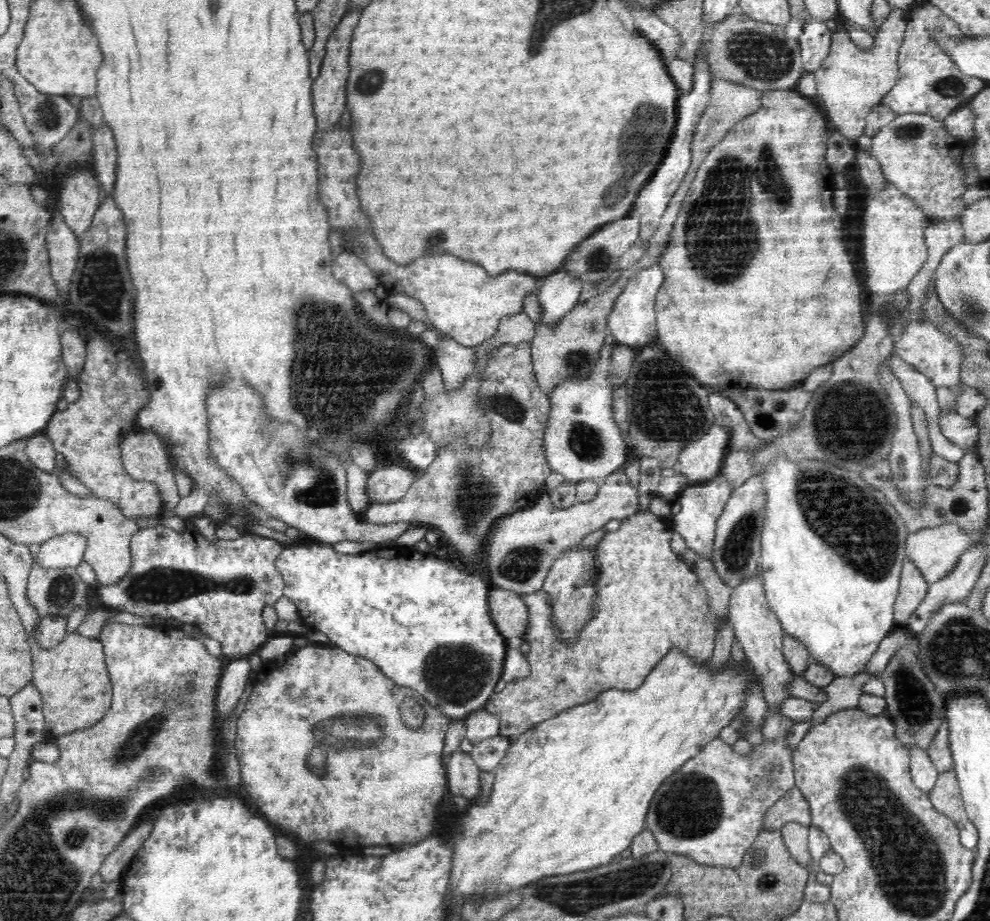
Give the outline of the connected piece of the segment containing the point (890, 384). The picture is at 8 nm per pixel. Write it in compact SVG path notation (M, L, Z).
M884 360L884 364L880 366L878 375L880 375L880 385L886 389L888 398L892 401L894 411L896 411L896 415L898 415L896 430L894 430L894 434L892 436L892 448L888 456L892 481L896 483L898 493L900 493L900 495L902 495L902 499L910 505L910 509L920 509L921 506L925 504L925 491L928 490L931 483L930 478L926 477L926 473L924 473L924 467L922 467L920 445L911 419L912 401L908 398L904 388L902 388L898 377L892 374L887 360Z

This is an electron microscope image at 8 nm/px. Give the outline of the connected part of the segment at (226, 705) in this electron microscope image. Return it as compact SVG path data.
M248 656L232 659L222 672L219 689L215 696L215 712L218 714L218 724L222 723L224 718L228 718L228 714L234 712L234 708L236 708L236 704L238 704L242 692L246 688L250 672Z

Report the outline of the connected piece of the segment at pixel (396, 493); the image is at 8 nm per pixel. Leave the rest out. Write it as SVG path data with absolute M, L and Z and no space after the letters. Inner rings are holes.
M398 463L378 467L367 478L366 495L372 503L390 504L402 500L415 482L414 471Z

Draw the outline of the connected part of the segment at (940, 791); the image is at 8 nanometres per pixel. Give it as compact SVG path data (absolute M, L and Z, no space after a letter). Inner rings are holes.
M952 768L948 772L939 773L934 788L928 792L929 799L938 813L945 814L954 821L958 828L962 828L967 817L964 801L961 797L959 782Z

